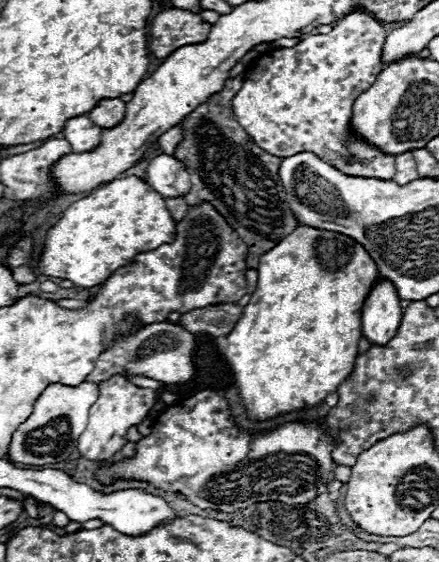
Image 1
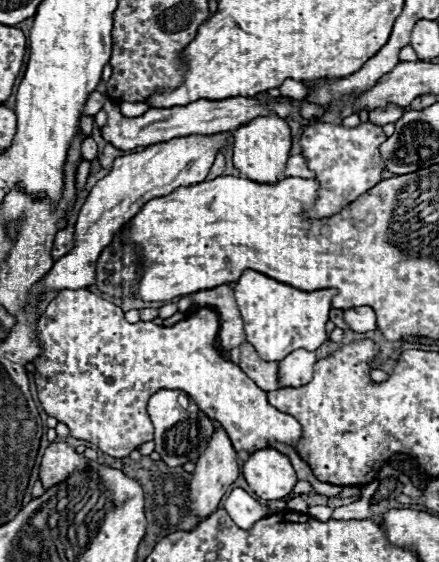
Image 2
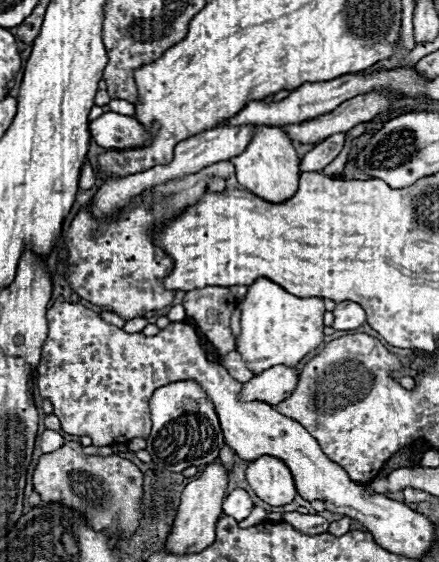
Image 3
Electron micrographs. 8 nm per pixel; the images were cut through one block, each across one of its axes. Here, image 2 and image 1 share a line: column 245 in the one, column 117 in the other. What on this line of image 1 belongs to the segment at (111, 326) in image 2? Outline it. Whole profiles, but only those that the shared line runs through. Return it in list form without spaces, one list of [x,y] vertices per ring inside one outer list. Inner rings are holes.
[[[116,374],[112,376],[112,380],[104,380],[98,384],[100,388],[100,396],[98,400],[92,404],[90,414],[88,414],[88,424],[86,430],[80,434],[76,448],[78,452],[88,458],[88,460],[108,460],[112,458],[128,440],[126,440],[126,432],[130,426],[138,426],[148,418],[150,408],[154,406],[154,402],[158,400],[158,394],[150,388],[140,388],[130,384],[124,376]]]

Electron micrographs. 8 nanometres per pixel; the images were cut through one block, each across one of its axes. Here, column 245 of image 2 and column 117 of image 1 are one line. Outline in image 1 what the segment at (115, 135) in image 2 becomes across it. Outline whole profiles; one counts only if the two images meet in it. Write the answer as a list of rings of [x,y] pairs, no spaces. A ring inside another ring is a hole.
[[[112,98],[98,102],[98,106],[88,114],[88,118],[100,128],[114,128],[124,120],[124,114],[126,114],[126,102],[122,102],[120,98]]]

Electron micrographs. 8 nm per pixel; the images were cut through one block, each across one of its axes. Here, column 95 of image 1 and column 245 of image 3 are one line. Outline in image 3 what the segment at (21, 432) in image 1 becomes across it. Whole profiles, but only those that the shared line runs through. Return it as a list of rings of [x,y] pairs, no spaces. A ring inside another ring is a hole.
[[[284,366],[268,368],[242,386],[240,400],[242,402],[260,400],[270,406],[276,406],[292,394],[296,380],[298,380],[298,374],[294,372],[294,368],[284,368]]]

